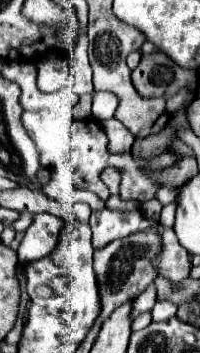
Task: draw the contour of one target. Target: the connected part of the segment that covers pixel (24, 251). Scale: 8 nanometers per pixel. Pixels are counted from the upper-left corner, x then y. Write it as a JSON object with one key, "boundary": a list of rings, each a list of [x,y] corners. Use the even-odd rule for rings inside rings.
{"boundary":[[[37,215],[25,231],[25,237],[17,249],[19,263],[25,265],[29,261],[47,257],[57,245],[63,223],[63,219],[55,219],[53,215]]]}

